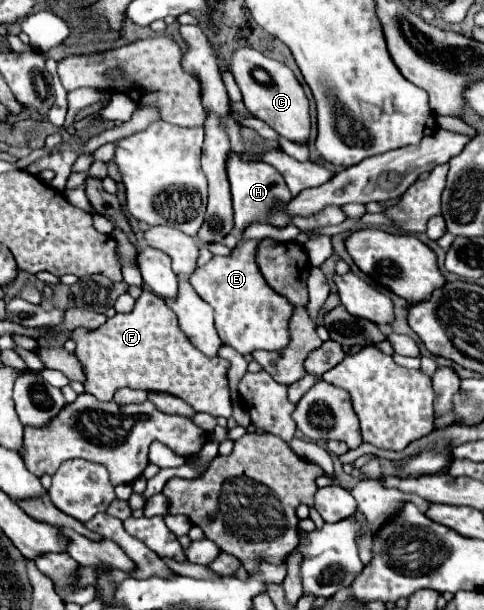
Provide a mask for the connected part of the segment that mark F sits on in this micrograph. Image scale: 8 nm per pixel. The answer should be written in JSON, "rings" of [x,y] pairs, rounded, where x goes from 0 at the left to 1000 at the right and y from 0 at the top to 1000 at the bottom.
{"rings":[[[298,474],[273,513],[244,513],[198,543],[157,539],[157,585],[174,598],[178,641],[202,657],[231,657],[231,648],[252,638],[331,641],[380,654],[401,674],[421,674],[438,684],[475,684],[479,657],[471,638],[471,592],[459,585],[430,589],[372,543],[364,513],[314,477]]]}

